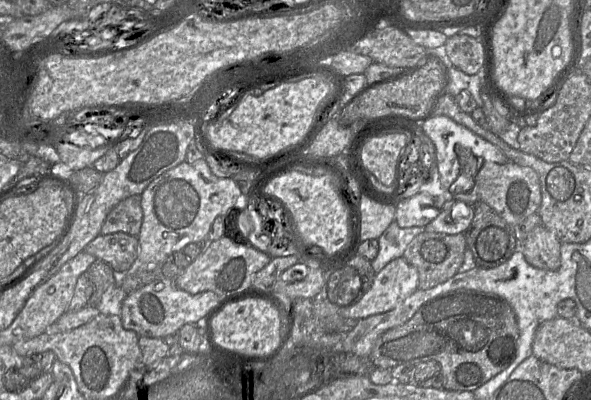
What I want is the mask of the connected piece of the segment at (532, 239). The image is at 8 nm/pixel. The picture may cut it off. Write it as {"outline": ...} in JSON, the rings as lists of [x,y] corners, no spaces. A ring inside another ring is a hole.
{"outline":[[[542,223],[535,226],[520,243],[520,250],[526,261],[537,268],[557,270],[560,267],[561,242]]]}

